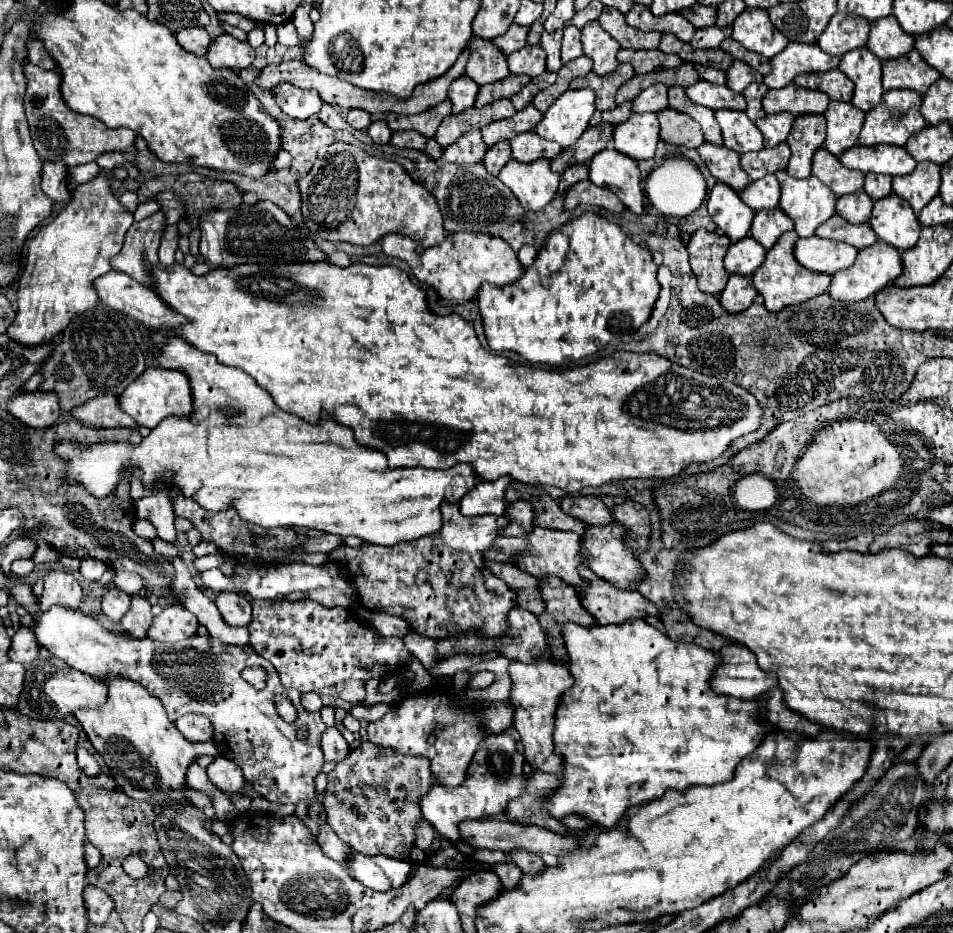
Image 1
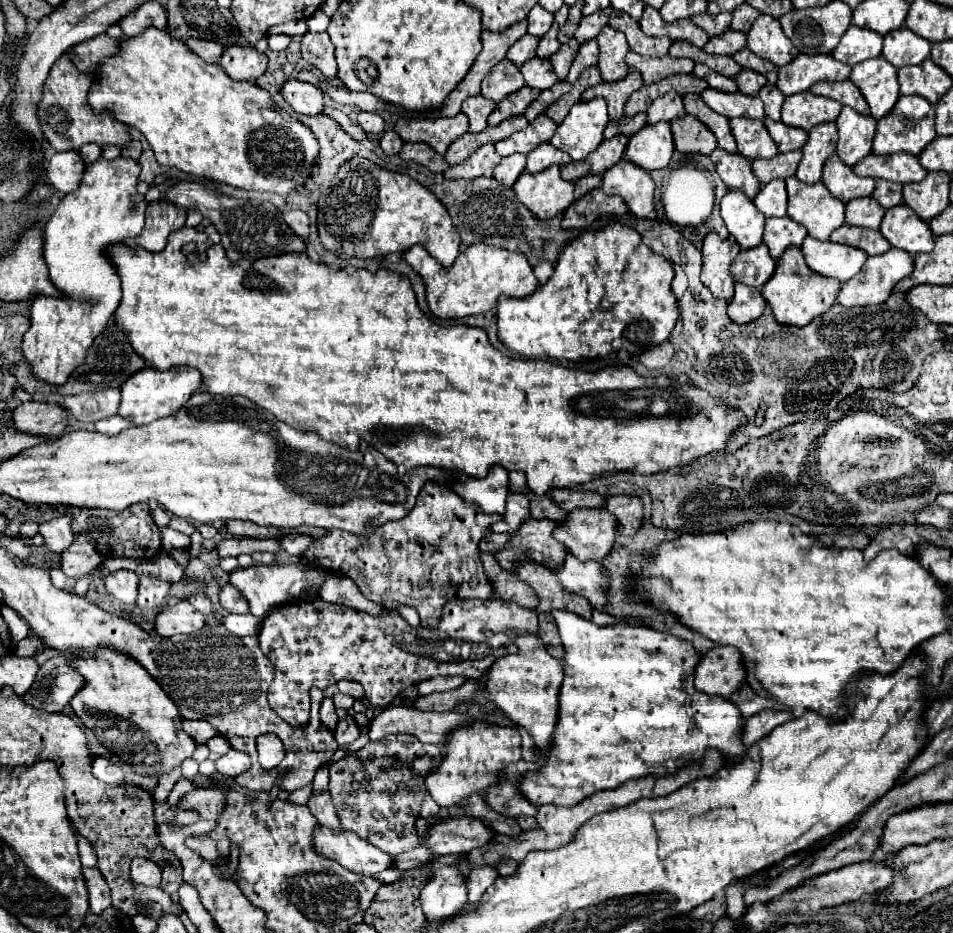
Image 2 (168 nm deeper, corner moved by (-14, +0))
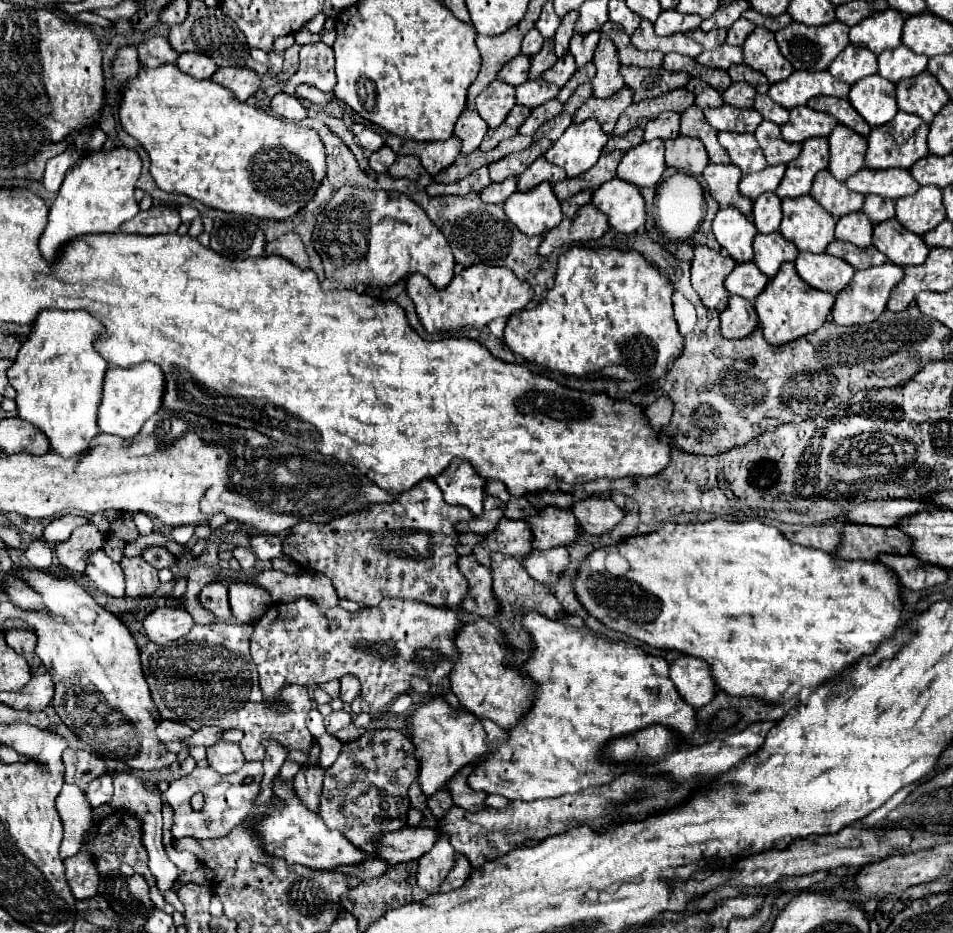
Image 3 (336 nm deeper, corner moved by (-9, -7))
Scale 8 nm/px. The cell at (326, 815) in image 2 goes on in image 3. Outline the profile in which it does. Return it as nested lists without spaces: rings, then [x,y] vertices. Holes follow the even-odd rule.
[[[312,765],[312,767],[300,767],[300,771],[294,777],[298,797],[312,811],[318,811],[318,799],[320,799],[320,791],[322,791],[322,775],[324,775],[324,769],[318,765]]]

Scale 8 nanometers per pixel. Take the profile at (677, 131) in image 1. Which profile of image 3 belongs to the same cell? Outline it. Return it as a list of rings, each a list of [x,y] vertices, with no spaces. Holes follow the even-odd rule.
[[[678,137],[678,139],[670,139],[664,141],[666,145],[666,165],[680,169],[688,175],[700,175],[706,165],[706,149],[702,147],[702,143],[698,143],[698,139],[690,139],[690,137]]]

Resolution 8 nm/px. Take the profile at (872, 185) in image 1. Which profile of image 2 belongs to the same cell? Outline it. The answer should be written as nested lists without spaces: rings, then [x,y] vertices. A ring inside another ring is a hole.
[[[877,180],[873,198],[883,206],[883,208],[893,208],[895,204],[901,204],[901,184],[889,182],[889,180]]]

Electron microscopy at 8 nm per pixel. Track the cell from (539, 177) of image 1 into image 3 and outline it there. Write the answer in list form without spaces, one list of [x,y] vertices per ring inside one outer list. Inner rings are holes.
[[[542,183],[542,187],[526,193],[516,191],[506,199],[504,213],[528,237],[548,233],[564,219],[550,183]]]

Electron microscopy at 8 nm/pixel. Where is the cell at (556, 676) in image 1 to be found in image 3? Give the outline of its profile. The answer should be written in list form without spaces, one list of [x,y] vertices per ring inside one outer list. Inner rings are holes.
[[[476,619],[476,621],[462,623],[456,629],[454,645],[458,651],[458,661],[454,669],[450,671],[448,679],[450,679],[452,693],[458,697],[460,705],[468,709],[470,713],[474,713],[478,719],[490,719],[502,729],[512,727],[512,723],[516,723],[522,717],[522,711],[530,707],[530,695],[534,695],[534,687],[530,687],[530,679],[522,679],[522,675],[518,675],[518,669],[514,667],[514,663],[516,661],[522,663],[526,655],[522,651],[510,651],[506,643],[502,643],[502,635],[498,635],[498,627],[492,625],[488,619]]]

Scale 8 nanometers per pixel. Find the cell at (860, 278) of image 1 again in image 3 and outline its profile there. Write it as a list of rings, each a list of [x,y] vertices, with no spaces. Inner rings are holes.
[[[884,263],[882,267],[870,267],[866,271],[856,271],[852,277],[852,283],[836,295],[836,303],[832,307],[832,321],[836,325],[848,325],[848,327],[868,325],[876,321],[884,313],[890,291],[894,289],[896,283],[902,281],[902,275],[904,275],[904,269],[894,267],[894,263]]]

